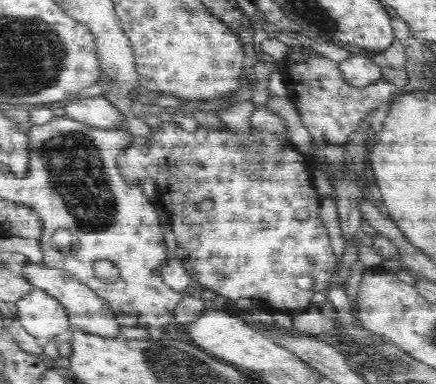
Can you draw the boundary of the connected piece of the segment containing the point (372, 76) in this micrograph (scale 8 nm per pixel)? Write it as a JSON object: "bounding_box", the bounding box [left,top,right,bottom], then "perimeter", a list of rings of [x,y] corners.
{"bounding_box":[338,56,382,87],"perimeter":[[[351,56],[338,66],[346,83],[354,87],[368,87],[382,78],[382,68],[364,56]]]}

